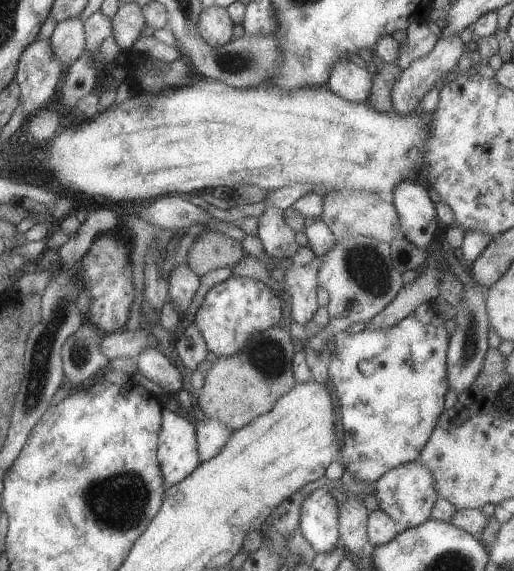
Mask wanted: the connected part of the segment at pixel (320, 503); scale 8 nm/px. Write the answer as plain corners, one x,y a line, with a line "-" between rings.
327,488
316,489
306,497
300,515
300,533
317,555
326,555
340,545
338,505

